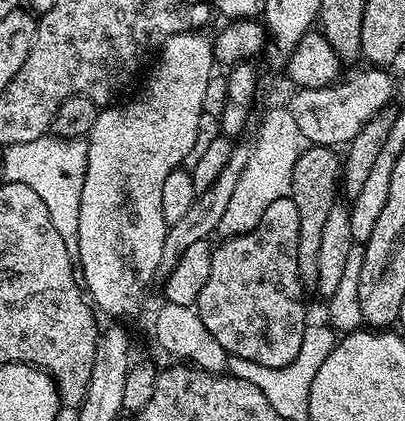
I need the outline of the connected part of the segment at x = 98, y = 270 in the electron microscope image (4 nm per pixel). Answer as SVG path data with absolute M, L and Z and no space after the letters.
M193 32L170 36L170 40L166 40L158 51L160 59L157 60L156 67L153 68L152 75L149 76L148 83L144 86L144 91L137 98L130 99L125 106L109 104L103 107L94 120L94 128L86 135L88 155L86 156L86 176L82 184L82 204L78 208L78 244L75 253L78 255L78 270L82 275L83 289L90 295L95 309L101 315L103 315L102 313L109 314L112 317L109 319L124 320L120 318L134 313L139 308L140 301L144 298L144 289L151 284L152 277L157 277L162 264L162 244L166 244L166 232L170 225L162 216L162 184L166 181L166 176L170 176L170 172L183 167L186 156L194 147L194 142L198 137L198 120L205 113L202 108L202 100L206 96L206 88L212 83L214 77L214 71L212 71L212 66L214 67L213 39L207 38L206 35L207 33L204 32Z

